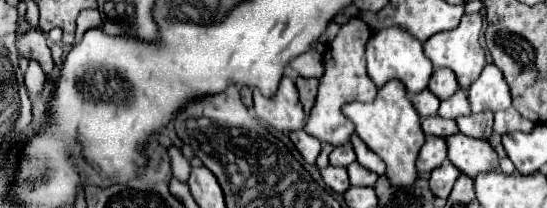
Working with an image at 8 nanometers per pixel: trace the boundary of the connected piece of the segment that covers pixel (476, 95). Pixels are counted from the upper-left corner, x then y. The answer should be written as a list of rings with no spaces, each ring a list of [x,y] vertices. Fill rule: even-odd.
[[[486,65],[482,75],[468,89],[472,113],[502,111],[512,105],[510,89],[504,81],[502,71],[496,65]]]

